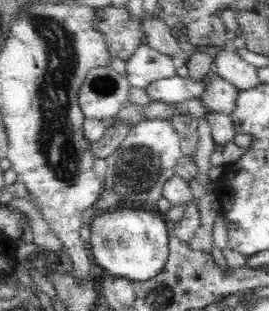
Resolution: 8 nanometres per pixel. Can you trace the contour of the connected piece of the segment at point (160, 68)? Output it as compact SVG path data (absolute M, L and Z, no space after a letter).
M147 43L130 57L126 63L126 73L131 87L145 89L162 79L170 79L176 74L177 62L168 55L163 55L149 46Z

